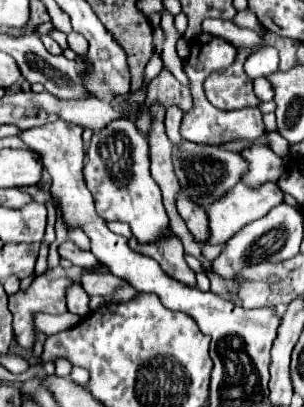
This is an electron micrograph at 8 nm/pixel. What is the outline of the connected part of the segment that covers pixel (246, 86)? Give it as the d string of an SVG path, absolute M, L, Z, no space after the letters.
M260 45L236 47L236 49L236 61L226 69L210 73L210 77L204 83L208 101L218 109L242 109L242 107L260 105L260 99L252 89L252 83L244 71L244 65L238 65L238 61L246 61L252 53L256 53Z

